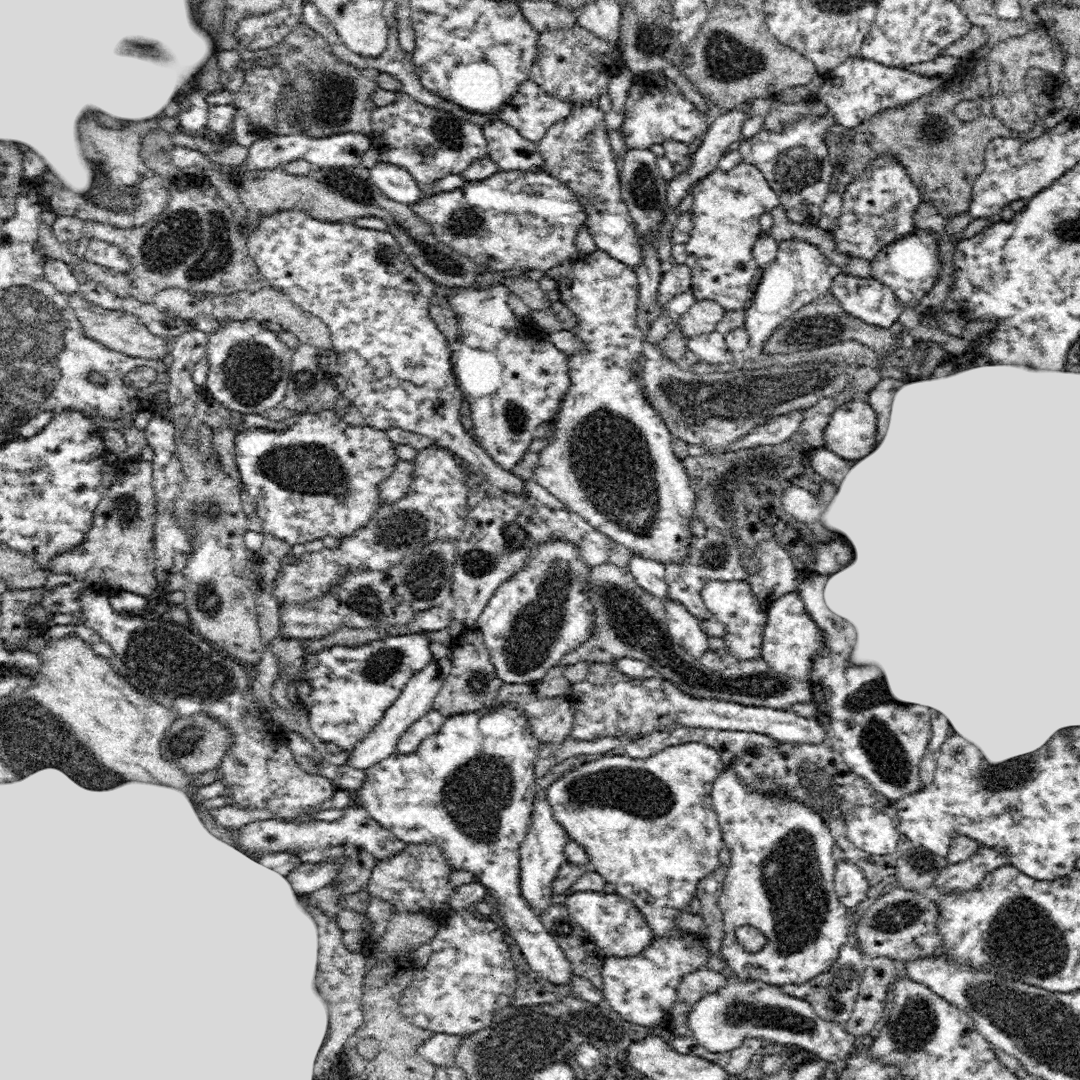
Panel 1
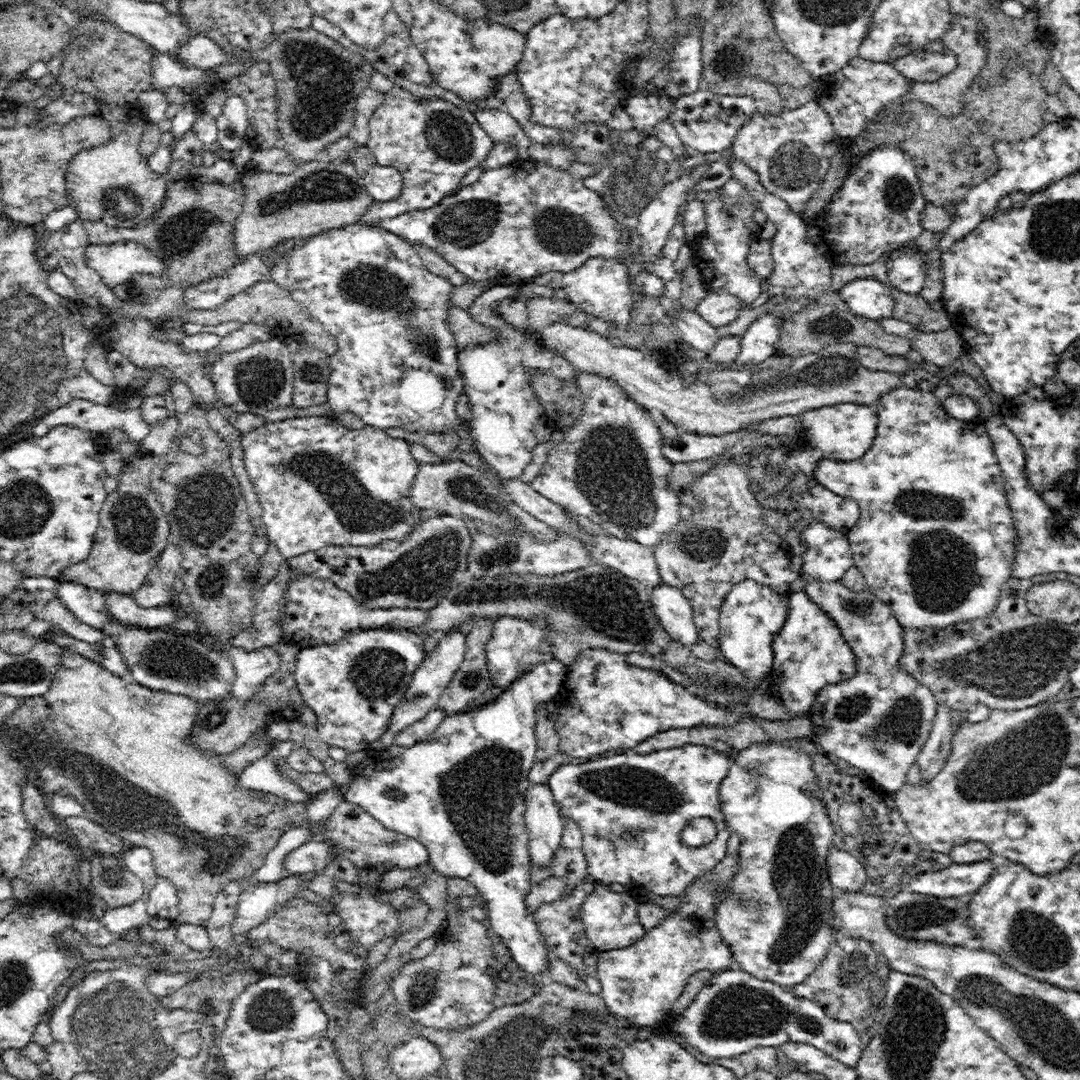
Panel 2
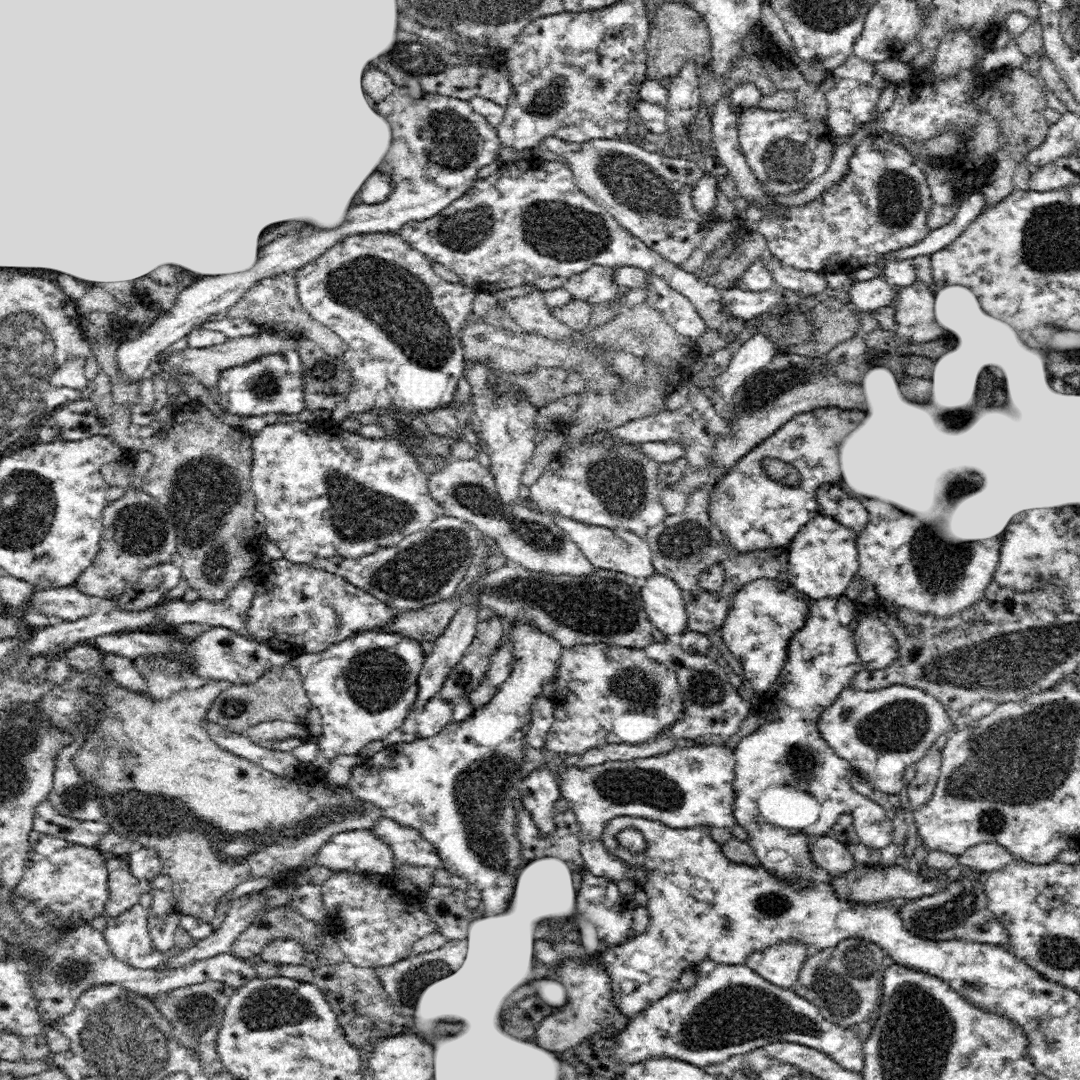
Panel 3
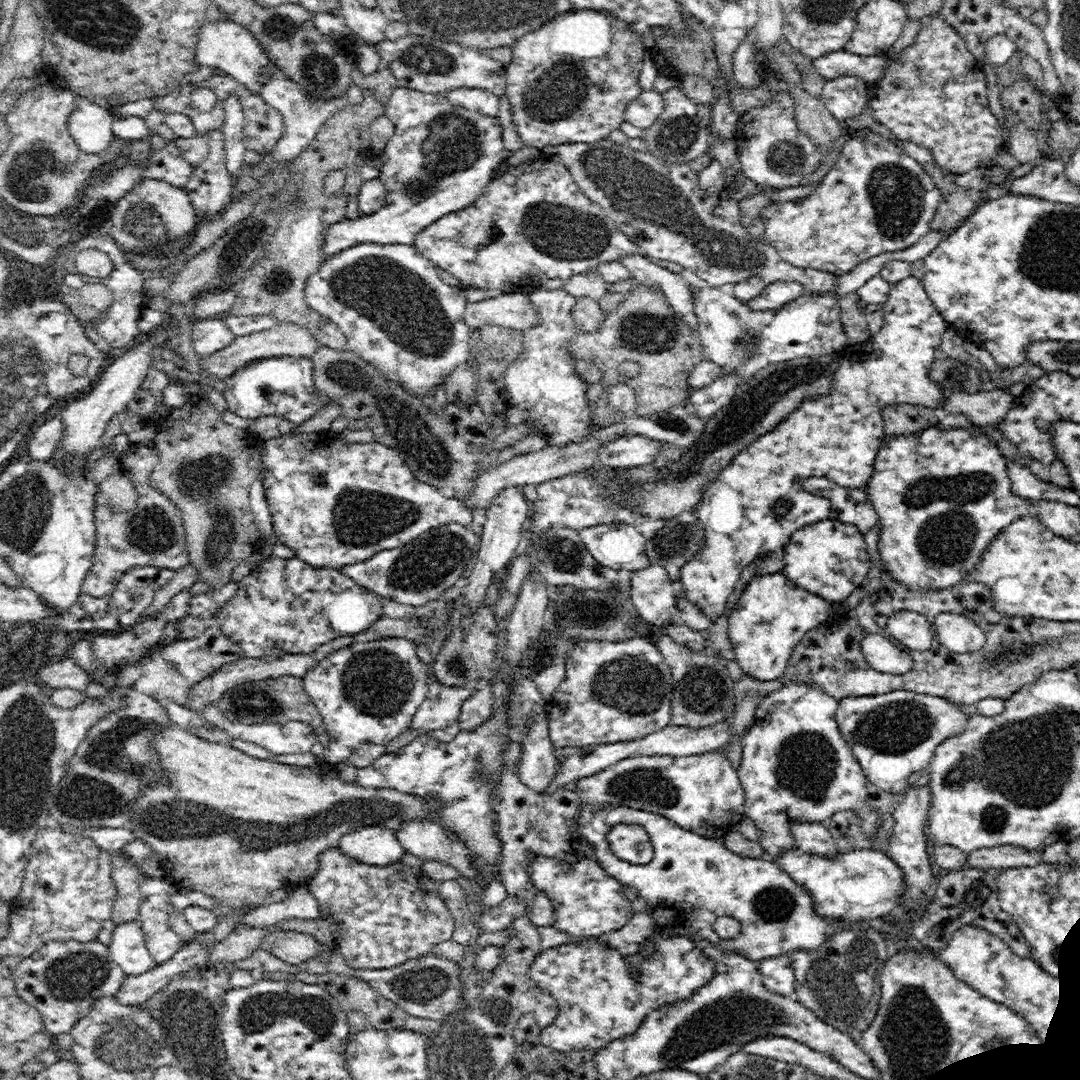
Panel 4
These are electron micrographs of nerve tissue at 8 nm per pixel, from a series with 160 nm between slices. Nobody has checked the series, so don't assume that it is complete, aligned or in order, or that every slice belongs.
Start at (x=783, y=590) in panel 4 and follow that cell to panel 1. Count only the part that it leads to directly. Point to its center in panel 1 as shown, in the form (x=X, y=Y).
(x=733, y=602)

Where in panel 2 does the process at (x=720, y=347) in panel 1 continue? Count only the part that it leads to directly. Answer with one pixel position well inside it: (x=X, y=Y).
(x=701, y=335)

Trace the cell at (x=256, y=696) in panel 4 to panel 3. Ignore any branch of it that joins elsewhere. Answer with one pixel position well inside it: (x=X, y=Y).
(x=280, y=696)

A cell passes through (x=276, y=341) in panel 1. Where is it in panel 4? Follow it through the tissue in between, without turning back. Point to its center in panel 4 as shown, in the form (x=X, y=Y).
(x=283, y=386)

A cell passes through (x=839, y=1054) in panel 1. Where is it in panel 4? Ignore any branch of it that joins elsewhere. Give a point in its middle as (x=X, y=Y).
(x=699, y=1034)

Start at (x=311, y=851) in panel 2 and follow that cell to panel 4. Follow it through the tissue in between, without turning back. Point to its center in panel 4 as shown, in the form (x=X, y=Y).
(x=374, y=846)

